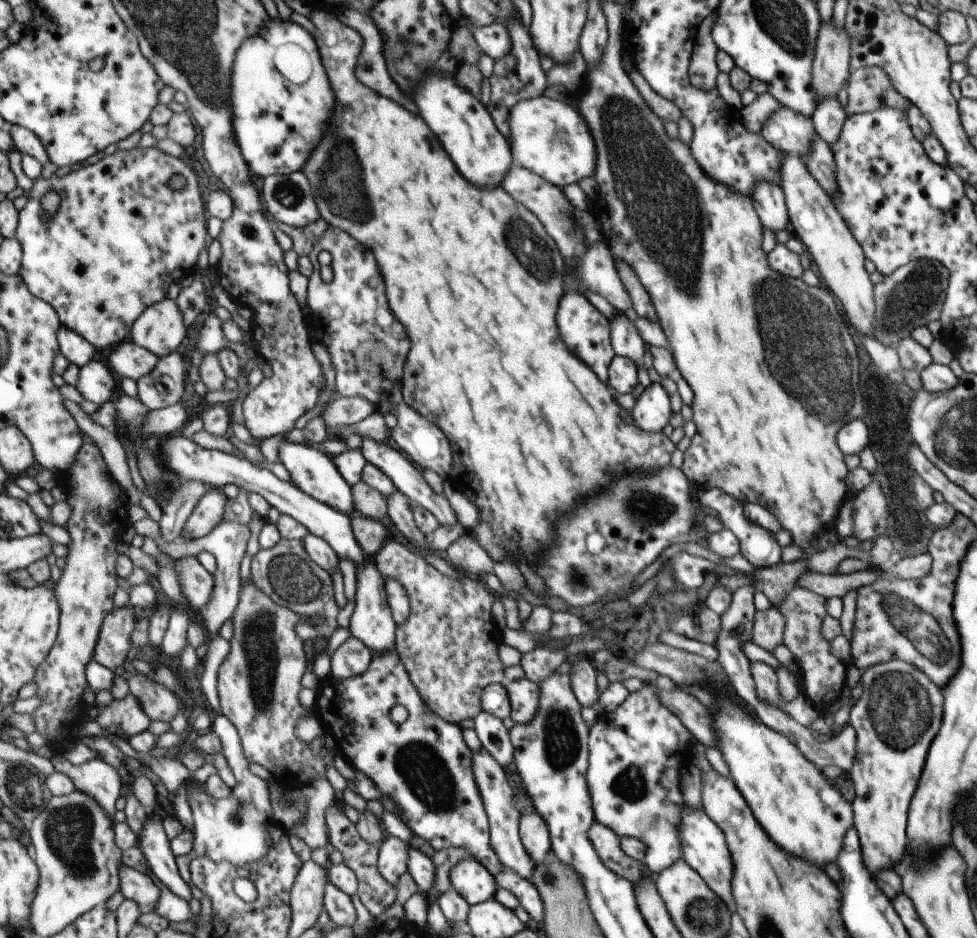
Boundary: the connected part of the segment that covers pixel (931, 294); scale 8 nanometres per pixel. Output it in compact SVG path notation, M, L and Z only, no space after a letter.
M916 259L900 266L892 274L884 277L882 282L875 285L876 324L872 328L872 336L886 347L895 347L900 340L910 337L910 332L918 326L927 326L932 320L939 320L941 309L946 298L946 289L949 280L948 269L936 259Z

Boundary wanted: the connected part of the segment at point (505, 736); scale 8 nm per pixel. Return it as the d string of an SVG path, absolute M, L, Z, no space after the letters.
M486 711L474 718L474 729L482 747L484 747L502 767L514 760L515 748L512 746L511 734L504 727L502 719Z

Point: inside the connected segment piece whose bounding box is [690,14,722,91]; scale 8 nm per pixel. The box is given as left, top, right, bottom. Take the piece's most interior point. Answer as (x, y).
(704, 69)

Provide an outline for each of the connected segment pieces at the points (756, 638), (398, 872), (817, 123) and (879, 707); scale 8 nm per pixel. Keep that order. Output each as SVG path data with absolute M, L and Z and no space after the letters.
M772 606L764 611L757 611L754 616L751 641L764 650L771 652L783 642L785 618L777 606Z
M389 836L381 842L378 859L378 872L386 882L397 886L402 874L408 870L409 843L396 836Z
M838 96L819 101L816 112L812 114L811 118L814 130L824 142L832 146L838 140L838 136L840 136L847 115L838 100Z
M890 660L861 671L862 696L850 710L850 724L856 732L856 762L847 772L853 780L856 832L862 838L863 857L868 872L875 877L880 870L893 870L906 852L908 843L907 820L910 817L911 800L924 768L928 746L940 728L942 718L942 690L914 665L903 660Z

